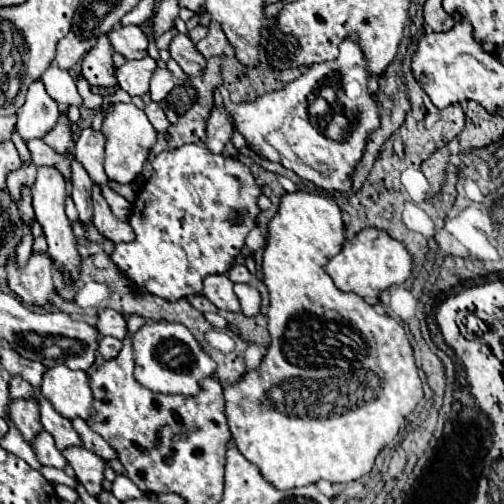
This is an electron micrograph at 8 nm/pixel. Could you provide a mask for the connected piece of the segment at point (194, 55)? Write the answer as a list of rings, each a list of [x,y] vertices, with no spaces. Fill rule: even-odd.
[[[185,34],[173,36],[169,44],[169,54],[189,76],[199,76],[201,68],[205,66],[205,58],[197,52],[197,48],[191,44],[191,40]]]

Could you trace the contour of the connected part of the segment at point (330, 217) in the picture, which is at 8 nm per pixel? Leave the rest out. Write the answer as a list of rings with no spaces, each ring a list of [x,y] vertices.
[[[303,190],[281,196],[279,210],[269,222],[261,264],[269,290],[269,352],[257,368],[247,370],[239,382],[225,388],[225,414],[239,452],[279,490],[319,480],[351,482],[369,474],[381,448],[397,436],[405,416],[423,398],[403,326],[391,316],[377,314],[357,294],[341,292],[325,274],[323,266],[341,250],[343,240],[341,210],[333,198]]]

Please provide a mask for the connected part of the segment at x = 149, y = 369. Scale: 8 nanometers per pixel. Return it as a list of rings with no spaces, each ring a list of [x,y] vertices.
[[[147,320],[133,334],[135,350],[135,378],[139,384],[161,394],[185,394],[195,396],[199,392],[199,380],[213,376],[215,362],[199,348],[193,334],[177,322],[167,324],[165,320]]]

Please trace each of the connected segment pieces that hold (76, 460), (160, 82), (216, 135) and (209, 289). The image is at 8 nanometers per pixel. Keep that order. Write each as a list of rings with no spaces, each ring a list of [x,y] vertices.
[[[81,446],[65,448],[61,454],[73,466],[73,470],[77,474],[77,480],[85,486],[85,490],[91,496],[97,496],[101,492],[101,484],[105,480],[105,476],[103,476],[105,462],[99,456],[95,456],[93,452],[81,448]]]
[[[159,64],[159,68],[155,70],[155,74],[151,78],[151,90],[149,90],[151,92],[151,100],[153,102],[161,102],[167,96],[167,92],[171,92],[171,88],[175,88],[173,76],[163,64]]]
[[[215,92],[215,106],[207,120],[207,140],[205,140],[207,150],[221,154],[223,146],[231,140],[231,134],[233,134],[233,124],[227,118],[223,100],[219,100],[219,92]]]
[[[207,276],[207,280],[203,280],[203,296],[219,310],[241,312],[239,300],[233,292],[233,282],[227,276]]]

